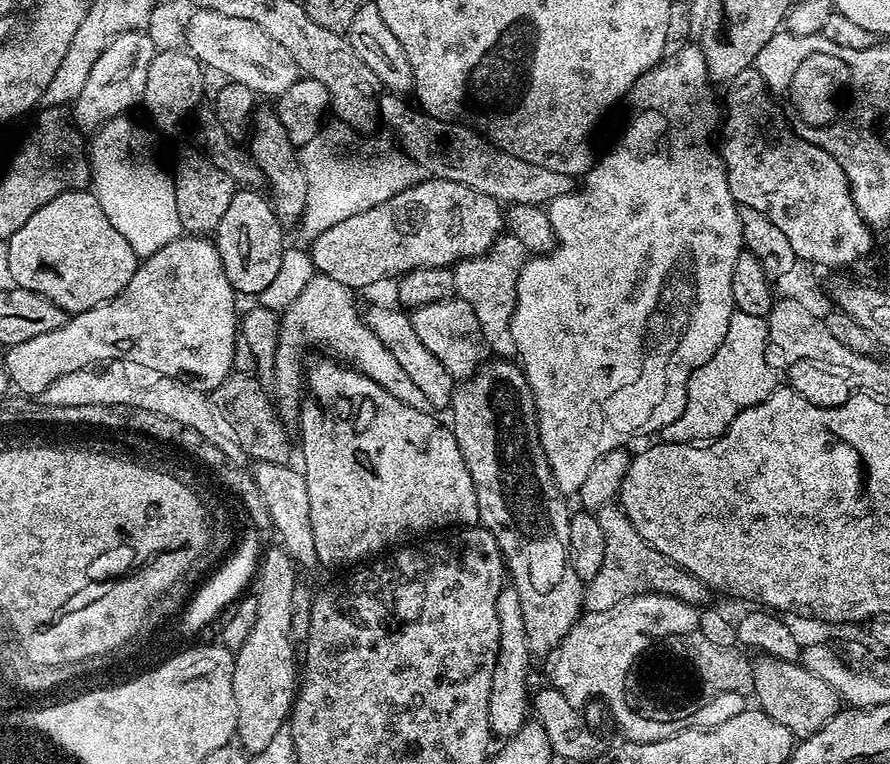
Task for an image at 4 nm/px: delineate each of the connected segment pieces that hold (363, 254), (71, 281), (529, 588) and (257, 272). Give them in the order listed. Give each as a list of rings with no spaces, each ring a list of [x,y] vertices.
[[[424,178],[420,183],[411,184],[406,190],[394,194],[394,198],[386,198],[386,202],[378,202],[378,206],[370,206],[370,210],[362,210],[362,214],[354,214],[354,218],[346,218],[346,222],[338,222],[338,226],[330,226],[330,230],[318,234],[318,238],[310,244],[312,264],[317,273],[342,282],[347,288],[359,290],[387,276],[399,278],[410,270],[447,268],[469,260],[471,256],[483,256],[500,239],[505,228],[505,209],[499,200],[462,182]]]
[[[72,191],[58,194],[42,210],[30,214],[26,226],[6,241],[16,287],[44,296],[65,314],[108,303],[124,291],[138,267],[136,252],[110,222],[95,191]]]
[[[496,358],[485,363],[479,372],[473,374],[469,380],[461,380],[455,385],[450,405],[450,427],[454,438],[458,442],[458,450],[462,450],[462,458],[466,462],[466,470],[470,470],[470,478],[474,482],[474,490],[478,498],[479,523],[488,529],[488,533],[496,539],[500,548],[500,555],[504,559],[507,575],[510,577],[511,587],[516,589],[518,602],[522,602],[522,622],[526,622],[526,638],[528,649],[533,657],[540,658],[547,654],[555,653],[560,643],[570,634],[570,630],[581,619],[580,612],[584,608],[585,581],[580,575],[569,570],[564,578],[556,584],[556,588],[542,592],[540,584],[534,588],[532,574],[528,570],[526,558],[518,556],[518,540],[515,529],[510,522],[516,520],[548,520],[548,515],[561,516],[566,511],[555,487],[550,480],[548,459],[540,451],[538,443],[538,429],[536,427],[536,403],[532,400],[532,391],[528,379],[515,363],[504,358]]]
[[[238,190],[230,198],[230,206],[215,230],[214,243],[220,251],[226,278],[237,293],[256,296],[279,278],[284,264],[284,231],[285,225],[276,216],[267,195]]]

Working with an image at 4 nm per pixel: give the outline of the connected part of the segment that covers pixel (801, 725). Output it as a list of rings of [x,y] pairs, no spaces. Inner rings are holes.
[[[759,657],[753,663],[754,698],[760,710],[792,732],[795,739],[801,740],[814,735],[828,720],[842,708],[839,694],[828,682],[795,661]]]

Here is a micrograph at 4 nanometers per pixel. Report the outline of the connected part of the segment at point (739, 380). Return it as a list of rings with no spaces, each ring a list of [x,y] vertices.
[[[733,311],[726,338],[722,338],[718,350],[690,374],[686,406],[675,422],[663,428],[663,439],[670,444],[691,445],[715,441],[728,431],[742,410],[753,408],[772,395],[778,381],[768,365],[768,348],[767,319]]]

